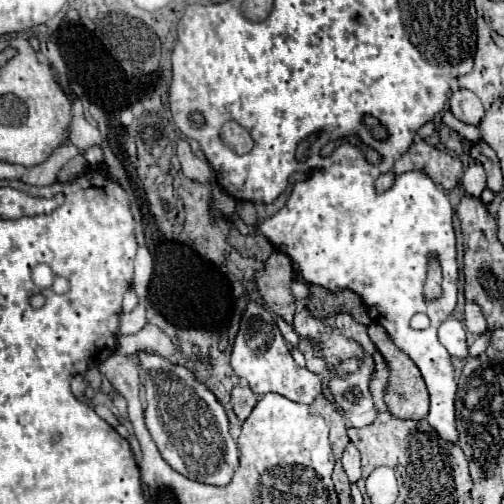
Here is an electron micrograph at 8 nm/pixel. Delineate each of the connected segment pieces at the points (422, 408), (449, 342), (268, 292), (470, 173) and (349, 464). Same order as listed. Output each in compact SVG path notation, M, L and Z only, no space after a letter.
M370 323L368 335L374 341L374 345L378 347L378 351L384 355L384 359L388 363L388 369L390 369L390 385L388 385L388 391L386 391L386 405L388 405L388 409L396 417L424 419L428 415L428 391L426 391L424 379L422 379L418 367L414 367L414 361L404 351L398 351L394 347L394 343L390 341L390 337L386 335L386 329L382 325Z
M448 317L440 329L438 329L438 339L440 343L448 349L448 353L452 357L468 357L468 349L466 349L466 329L462 325L462 321Z
M274 251L264 263L264 271L260 275L260 293L264 303L278 315L282 315L288 323L294 319L294 299L290 295L290 279L292 279L292 261L286 253Z
M472 163L464 177L462 177L462 187L466 189L466 193L478 197L484 189L486 189L486 173L484 173L484 167L478 165L478 163Z
M350 441L344 449L344 455L342 455L342 465L344 465L344 471L350 479L350 483L356 483L360 477L362 477L362 463L360 463L360 451L358 447Z

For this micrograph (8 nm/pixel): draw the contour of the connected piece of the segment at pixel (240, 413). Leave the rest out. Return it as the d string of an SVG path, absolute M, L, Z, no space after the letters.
M238 383L238 385L232 389L232 393L230 393L230 401L232 401L234 413L236 413L236 417L238 417L240 421L244 421L244 419L252 413L254 405L258 403L258 399L260 399L260 397L258 397L254 391L250 391L250 387L244 385L244 383Z

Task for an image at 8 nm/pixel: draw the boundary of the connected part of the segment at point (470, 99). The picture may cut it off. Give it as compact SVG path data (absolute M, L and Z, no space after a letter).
M456 89L452 93L450 111L462 123L468 123L468 125L474 125L474 127L478 127L478 123L482 121L482 115L484 115L482 101L478 99L478 95L474 95L468 89Z

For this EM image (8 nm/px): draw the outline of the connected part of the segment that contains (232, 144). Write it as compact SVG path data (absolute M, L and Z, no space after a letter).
M236 121L224 123L220 135L222 135L222 143L238 155L244 155L254 147L254 141L252 141L248 131L244 131L244 145L242 145L242 127Z

